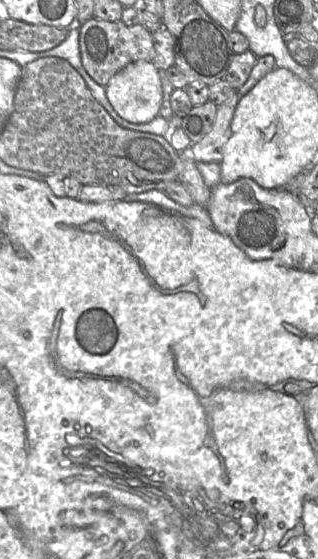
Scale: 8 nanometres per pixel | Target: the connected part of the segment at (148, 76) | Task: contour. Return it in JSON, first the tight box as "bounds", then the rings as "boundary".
{"bounds":[105,60,163,123],"boundary":[[[138,60],[129,63],[110,79],[105,89],[117,114],[131,123],[148,123],[159,113],[163,98],[162,84],[159,69],[151,61]]]}

